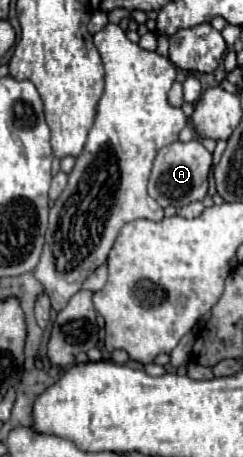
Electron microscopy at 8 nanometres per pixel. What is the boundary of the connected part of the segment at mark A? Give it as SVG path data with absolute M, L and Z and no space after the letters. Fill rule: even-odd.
M196 139L188 143L176 141L172 145L166 145L158 151L154 159L154 167L152 167L152 175L148 183L148 195L156 199L160 207L172 205L176 207L176 211L180 211L180 207L192 201L202 201L208 193L210 165L212 165L212 153L208 153L204 145Z

